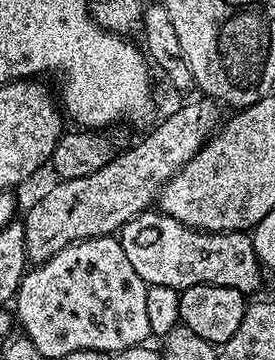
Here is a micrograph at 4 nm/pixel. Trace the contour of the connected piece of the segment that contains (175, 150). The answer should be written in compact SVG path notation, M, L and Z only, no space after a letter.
M200 99L179 107L157 125L143 141L123 153L121 151L116 153L109 160L107 166L95 170L94 174L56 181L55 186L51 187L23 217L26 259L35 266L42 264L43 261L49 261L66 246L76 244L80 240L90 240L91 237L118 233L131 218L148 211L156 203L161 189L165 187L167 181L195 156L206 141L216 133L220 125L221 117L219 118L218 105L212 99Z

